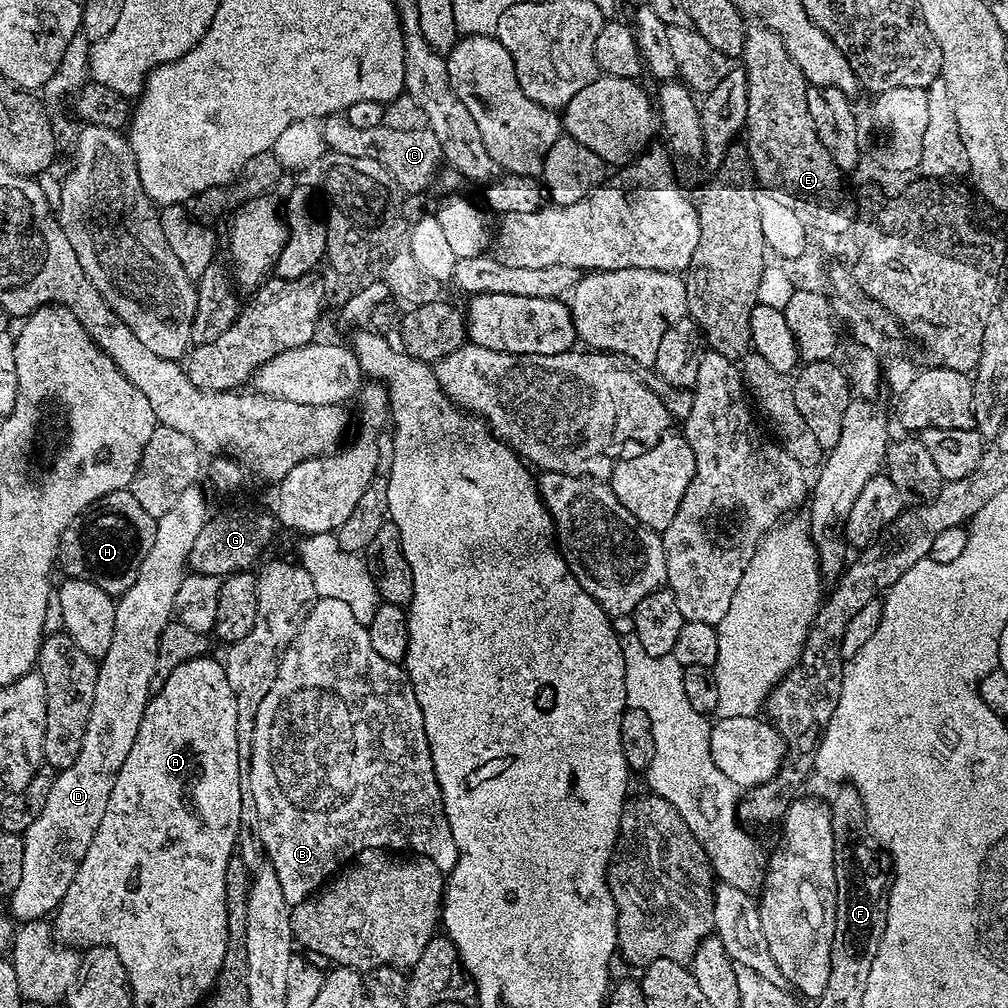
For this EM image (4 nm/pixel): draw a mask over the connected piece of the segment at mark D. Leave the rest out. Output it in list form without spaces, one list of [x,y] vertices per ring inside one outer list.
[[[193,486],[182,490],[182,498],[178,498],[178,502],[174,502],[174,506],[170,506],[170,510],[166,510],[166,514],[157,519],[154,546],[150,546],[150,554],[142,558],[138,579],[134,586],[130,586],[130,590],[123,592],[116,600],[114,638],[110,638],[110,650],[106,650],[106,654],[98,660],[94,702],[90,706],[90,718],[86,722],[78,754],[70,766],[57,771],[54,786],[50,786],[50,798],[46,798],[46,806],[42,806],[42,814],[38,814],[38,818],[34,818],[34,823],[22,834],[22,879],[18,881],[18,886],[10,897],[10,912],[17,921],[43,920],[55,913],[66,890],[70,890],[70,882],[74,882],[74,874],[78,874],[82,858],[86,858],[86,850],[90,850],[90,842],[94,842],[94,834],[98,834],[98,826],[102,826],[102,814],[106,814],[110,790],[114,790],[118,770],[122,770],[130,755],[134,738],[138,738],[138,726],[142,726],[146,706],[153,695],[152,679],[158,662],[158,642],[162,638],[162,630],[166,630],[173,619],[178,586],[182,586],[188,568],[190,546],[194,546],[198,530],[202,530],[202,526],[210,519],[208,504],[198,489],[199,487]]]

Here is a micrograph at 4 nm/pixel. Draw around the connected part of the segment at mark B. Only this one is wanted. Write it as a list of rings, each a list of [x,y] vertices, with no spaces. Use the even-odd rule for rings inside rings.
[[[321,596],[313,604],[294,642],[280,659],[278,674],[274,678],[274,686],[270,686],[270,694],[266,694],[266,698],[262,698],[262,706],[258,706],[252,753],[246,761],[246,792],[256,813],[260,842],[266,853],[267,863],[278,874],[282,898],[286,898],[289,906],[308,899],[325,881],[335,877],[342,866],[359,857],[362,850],[409,848],[412,851],[409,853],[430,858],[430,862],[434,862],[434,866],[438,866],[438,870],[445,874],[452,872],[458,862],[458,846],[454,842],[454,834],[446,818],[438,778],[434,774],[434,758],[430,754],[430,742],[426,738],[422,706],[418,706],[418,698],[414,694],[412,683],[406,679],[401,665],[386,662],[386,658],[381,658],[375,652],[366,625],[358,622],[353,612],[336,598]]]

